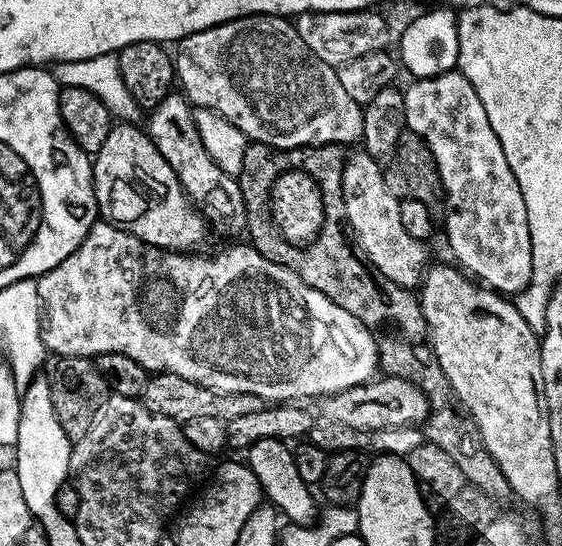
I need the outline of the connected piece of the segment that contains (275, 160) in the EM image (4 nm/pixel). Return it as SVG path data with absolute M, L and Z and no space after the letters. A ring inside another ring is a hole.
M247 144L244 151L244 163L240 167L240 175L237 179L240 191L244 195L244 207L246 208L245 232L250 233L249 244L257 253L264 255L270 261L275 261L277 265L287 265L304 284L324 295L328 295L328 299L332 299L332 303L336 303L340 307L344 307L344 311L356 315L356 319L360 319L362 325L373 327L376 330L374 342L378 344L378 364L381 372L391 377L405 377L414 385L418 385L420 391L424 391L424 395L428 399L430 416L424 422L425 440L431 445L448 451L452 463L456 463L456 467L460 467L463 478L469 484L480 487L480 491L484 491L495 499L509 498L511 496L510 484L508 479L504 479L504 471L500 471L496 459L492 459L492 455L488 455L488 447L484 447L480 427L476 427L476 423L467 413L462 402L459 401L454 393L452 383L448 383L448 375L444 375L444 371L436 359L434 347L430 344L430 328L427 327L422 314L421 300L411 290L404 288L403 285L397 285L392 283L392 279L383 277L371 265L365 253L358 248L358 242L352 239L352 234L346 224L346 208L344 207L344 195L342 194L342 167L347 156L347 150L341 145L274 149L270 145ZM289 169L304 170L316 182L322 196L322 206L324 207L322 226L313 242L305 247L292 241L285 241L281 233L274 228L274 222L270 220L270 188L274 186L274 180L281 173L288 172Z

